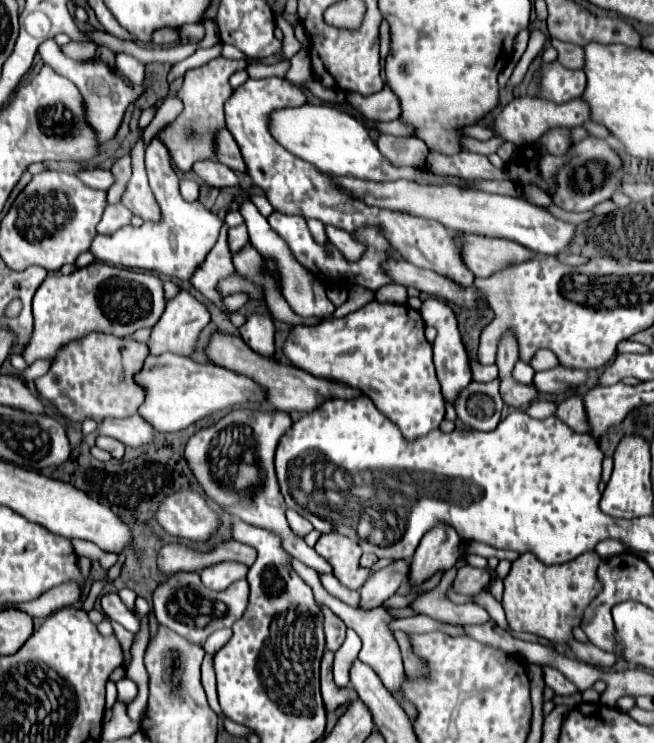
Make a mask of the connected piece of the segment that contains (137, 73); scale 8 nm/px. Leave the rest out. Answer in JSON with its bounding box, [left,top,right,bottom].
[116,54,144,84]

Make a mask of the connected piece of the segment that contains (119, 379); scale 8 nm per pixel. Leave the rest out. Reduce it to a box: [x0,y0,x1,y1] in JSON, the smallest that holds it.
[36,334,146,422]

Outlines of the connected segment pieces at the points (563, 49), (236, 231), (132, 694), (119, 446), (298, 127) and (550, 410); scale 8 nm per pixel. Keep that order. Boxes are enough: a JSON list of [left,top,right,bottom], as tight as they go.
[[550,38,584,68],[228,224,248,252],[116,678,138,704],[96,436,124,458],[268,104,418,182],[526,400,558,420]]

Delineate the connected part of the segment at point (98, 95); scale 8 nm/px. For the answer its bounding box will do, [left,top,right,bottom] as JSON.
[38,38,138,142]

